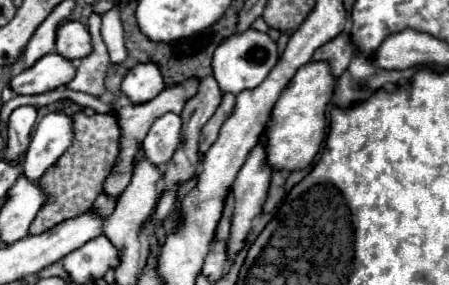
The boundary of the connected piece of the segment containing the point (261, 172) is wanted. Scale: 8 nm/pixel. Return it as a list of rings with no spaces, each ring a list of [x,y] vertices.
[[[262,137],[260,143],[250,151],[246,163],[244,163],[242,169],[238,171],[238,177],[236,177],[234,185],[232,185],[232,193],[234,193],[234,213],[232,213],[232,219],[230,219],[230,237],[228,237],[228,245],[226,245],[228,263],[232,263],[234,257],[244,249],[246,237],[248,237],[250,227],[252,227],[252,219],[262,211],[262,203],[264,203],[264,199],[266,199],[266,191],[268,191],[268,183],[270,183],[272,169],[266,165],[266,155],[264,155],[262,143],[264,143],[264,137]]]

